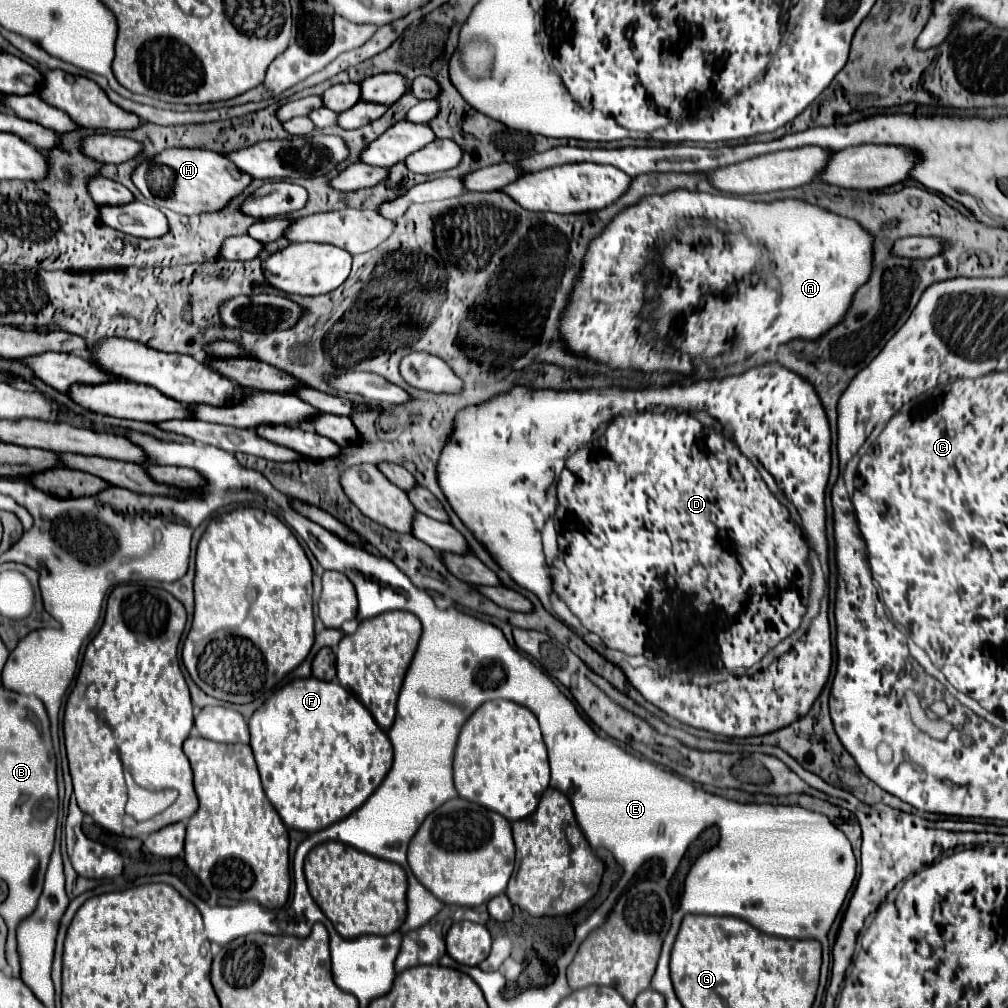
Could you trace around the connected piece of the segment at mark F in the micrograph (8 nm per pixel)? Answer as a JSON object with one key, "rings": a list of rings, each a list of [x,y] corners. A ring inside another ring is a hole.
{"rings":[[[298,678],[276,690],[248,720],[250,748],[254,752],[264,792],[286,828],[302,832],[318,832],[360,808],[368,796],[380,786],[392,766],[392,744],[388,734],[376,724],[370,712],[356,696],[338,682]]]}

